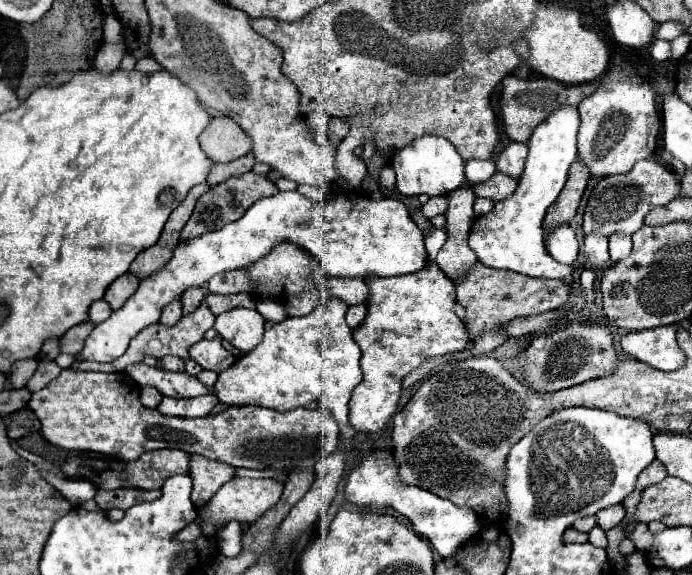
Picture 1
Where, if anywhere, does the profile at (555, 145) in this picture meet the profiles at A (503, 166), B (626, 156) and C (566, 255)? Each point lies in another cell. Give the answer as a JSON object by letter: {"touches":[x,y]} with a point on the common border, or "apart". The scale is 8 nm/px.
{"A":{"touches":[525,161]},"B":{"touches":[577,133]},"C":{"touches":[552,256]}}

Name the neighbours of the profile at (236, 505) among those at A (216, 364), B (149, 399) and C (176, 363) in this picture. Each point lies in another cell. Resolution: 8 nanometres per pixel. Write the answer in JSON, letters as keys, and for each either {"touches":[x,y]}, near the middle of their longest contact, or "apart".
{"A":"apart","B":"apart","C":"apart"}

